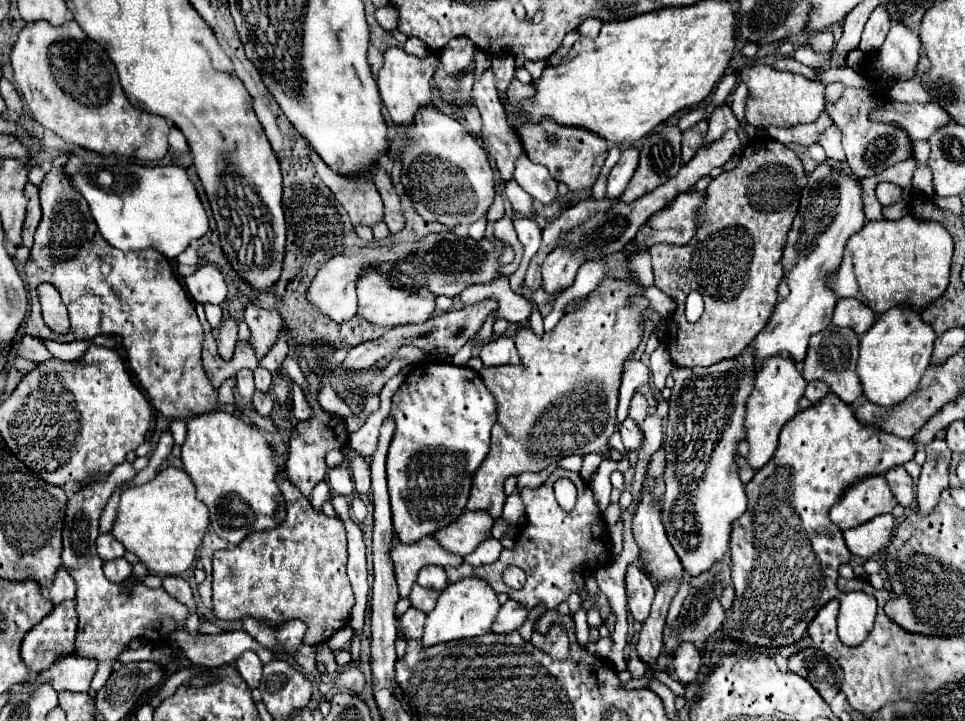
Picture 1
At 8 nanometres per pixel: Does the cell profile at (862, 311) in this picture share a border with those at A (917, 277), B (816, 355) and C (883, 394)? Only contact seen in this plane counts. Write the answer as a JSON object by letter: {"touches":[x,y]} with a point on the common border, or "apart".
{"A":{"touches":[859,302]},"B":{"touches":[846,327]},"C":{"touches":[870,326]}}

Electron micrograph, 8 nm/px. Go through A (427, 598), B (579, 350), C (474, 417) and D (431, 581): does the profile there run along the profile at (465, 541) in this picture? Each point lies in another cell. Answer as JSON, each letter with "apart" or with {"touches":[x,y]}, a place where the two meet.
{"A":"apart","B":{"touches":[483,510]},"C":{"touches":[449,523]},"D":"apart"}

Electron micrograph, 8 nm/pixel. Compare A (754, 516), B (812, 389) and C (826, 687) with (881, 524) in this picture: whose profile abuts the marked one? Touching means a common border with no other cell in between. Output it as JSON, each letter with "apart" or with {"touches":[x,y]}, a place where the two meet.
{"A":{"touches":[845,544]},"B":"apart","C":"apart"}

